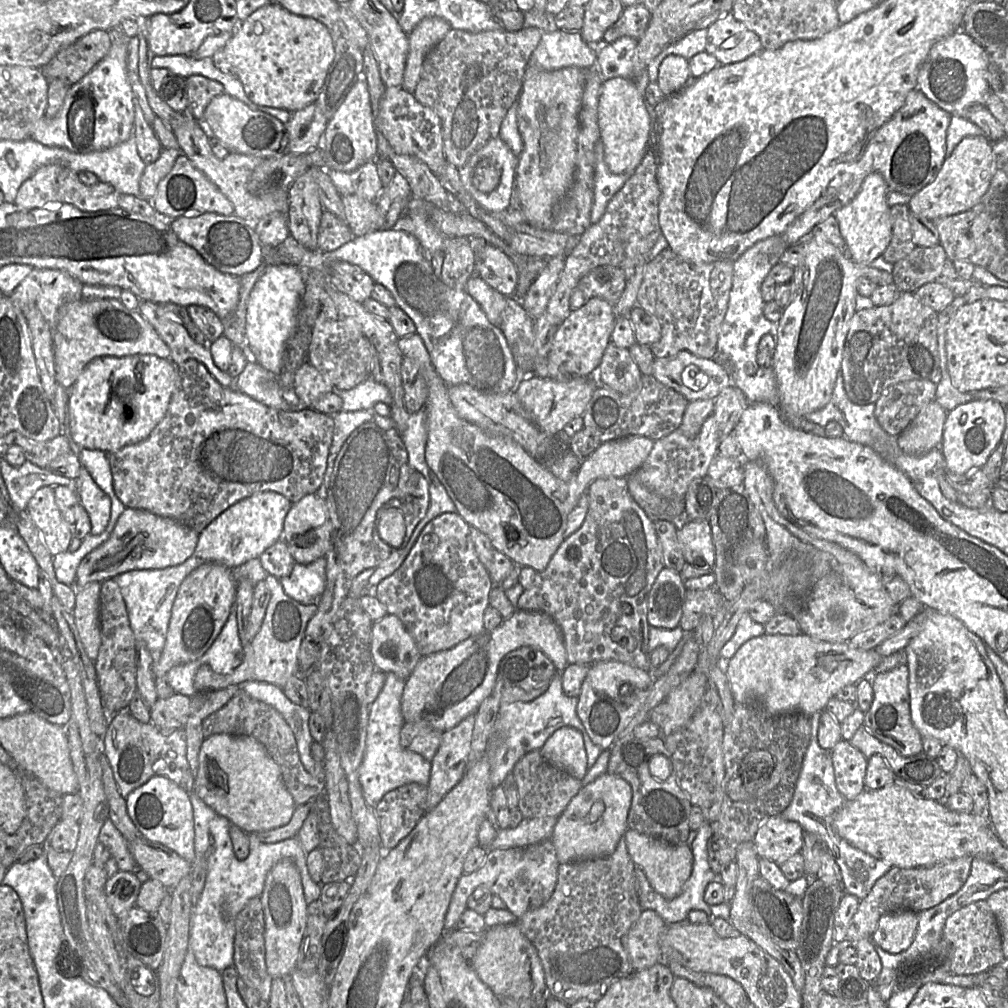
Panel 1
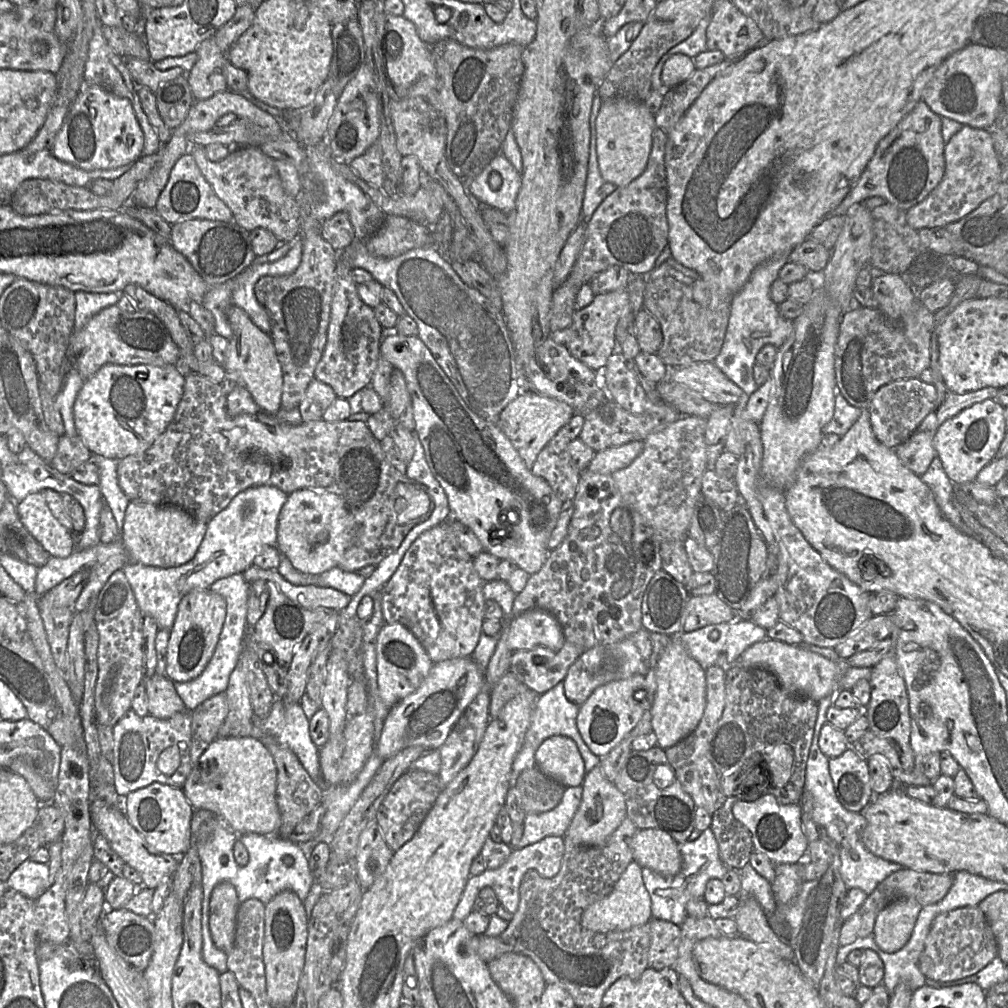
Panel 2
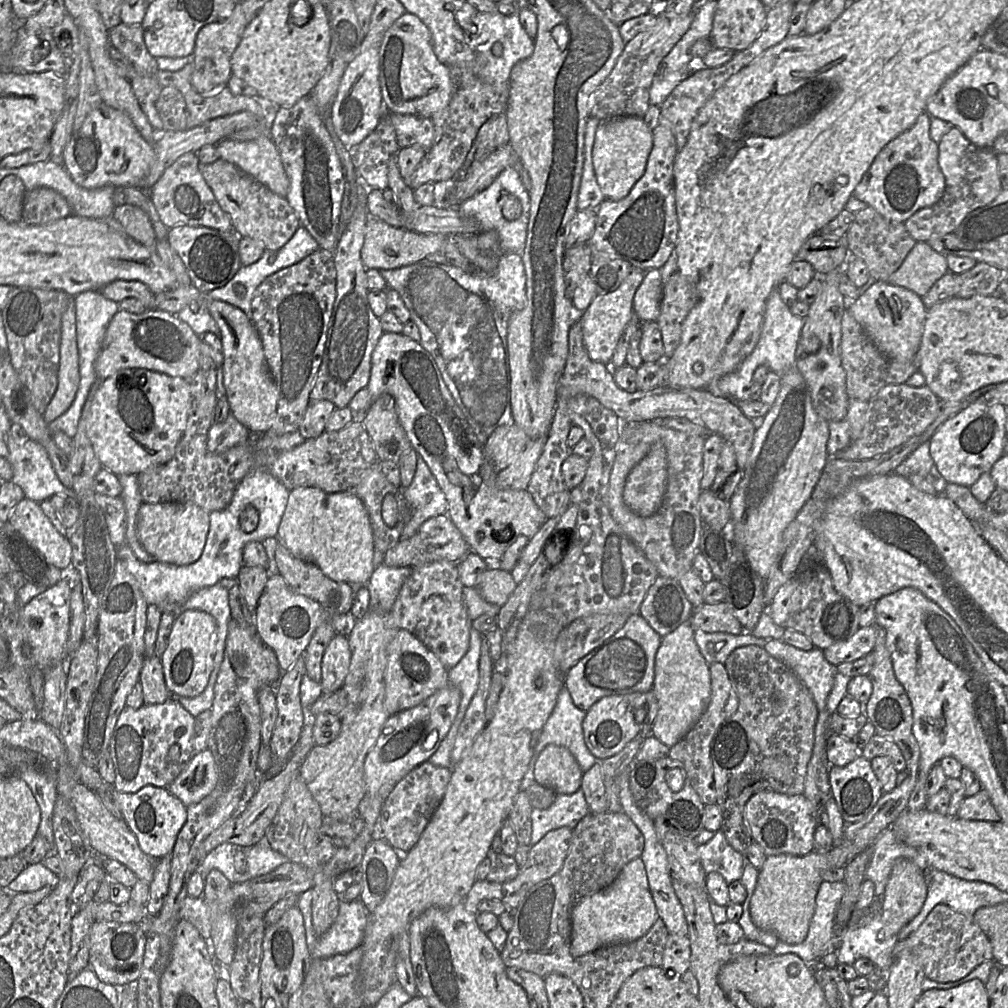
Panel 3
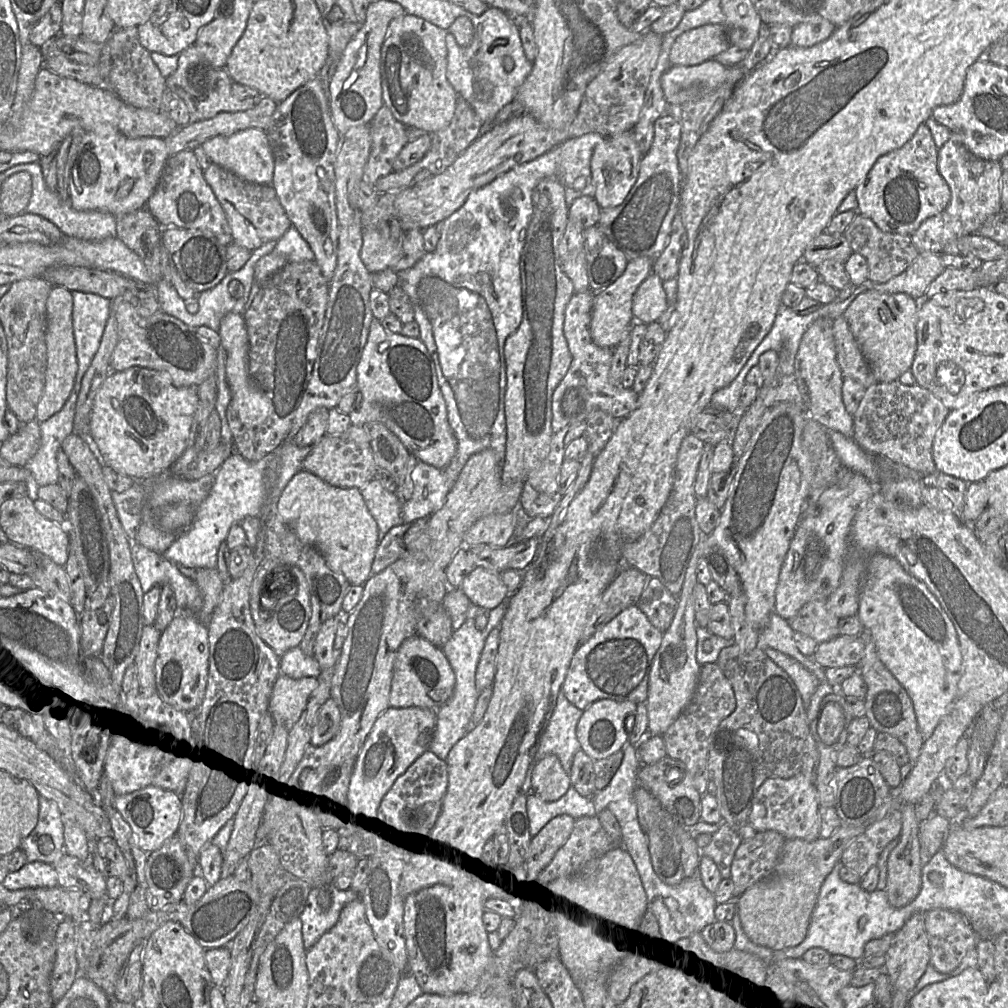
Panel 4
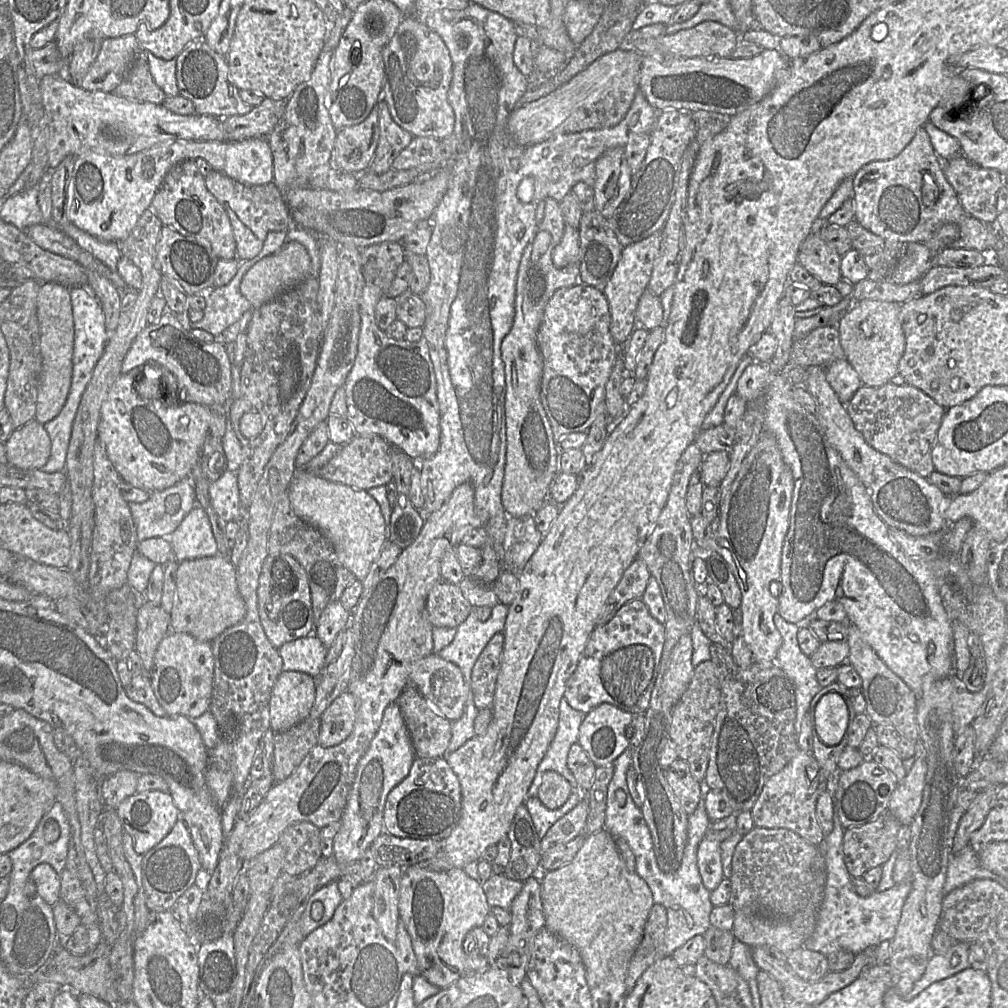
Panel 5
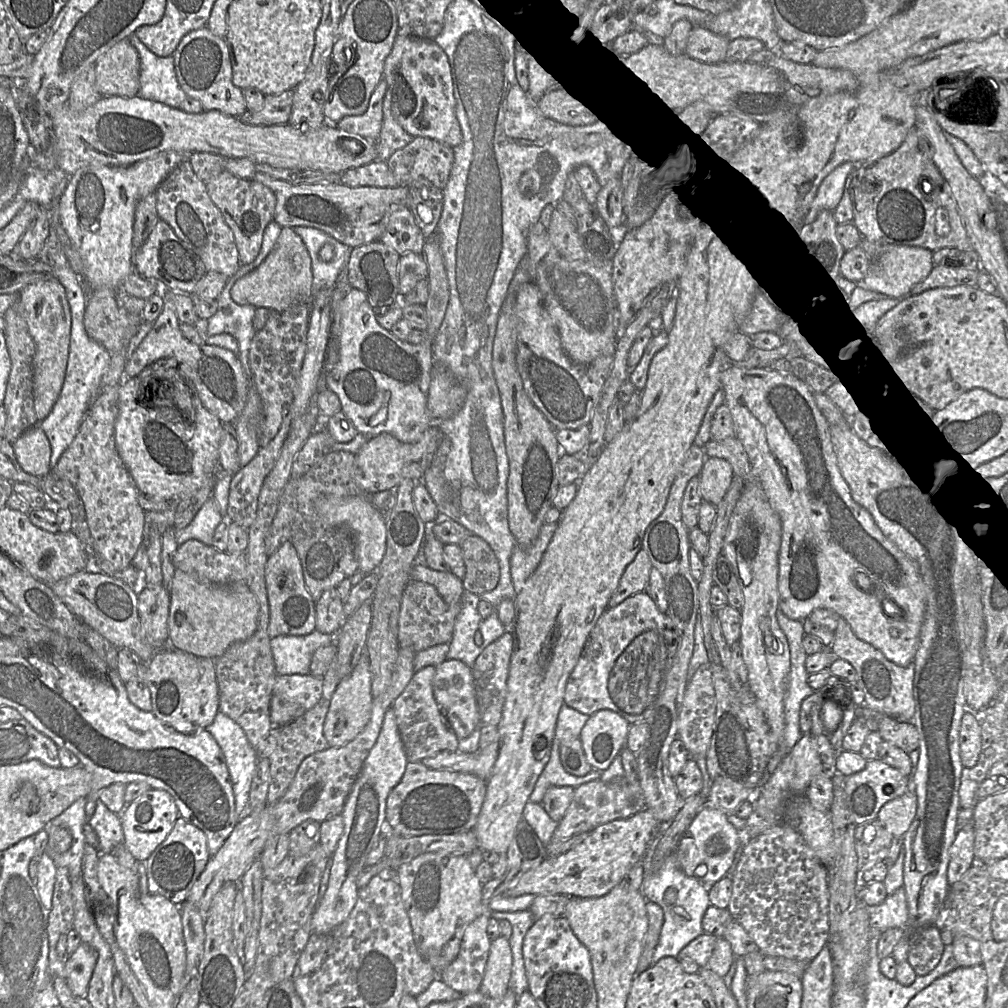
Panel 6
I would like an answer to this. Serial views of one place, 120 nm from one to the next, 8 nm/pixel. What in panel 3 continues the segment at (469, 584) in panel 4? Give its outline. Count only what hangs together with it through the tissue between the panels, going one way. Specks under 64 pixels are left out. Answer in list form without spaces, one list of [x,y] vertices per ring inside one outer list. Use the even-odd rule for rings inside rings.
[[[490,565],[479,576],[476,588],[486,602],[502,607],[516,586],[510,572],[499,569],[497,565]]]

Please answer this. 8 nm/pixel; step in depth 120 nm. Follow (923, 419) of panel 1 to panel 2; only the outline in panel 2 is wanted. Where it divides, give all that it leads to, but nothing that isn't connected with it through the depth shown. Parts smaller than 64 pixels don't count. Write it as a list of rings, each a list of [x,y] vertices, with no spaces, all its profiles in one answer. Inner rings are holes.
[[[915,431],[896,447],[896,453],[905,467],[922,476],[937,455],[933,445],[934,432]]]

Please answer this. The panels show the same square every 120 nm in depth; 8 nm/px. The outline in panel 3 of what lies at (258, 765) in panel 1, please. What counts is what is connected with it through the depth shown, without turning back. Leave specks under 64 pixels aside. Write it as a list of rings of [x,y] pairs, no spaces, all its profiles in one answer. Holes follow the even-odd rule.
[[[209,749],[193,755],[178,777],[167,787],[187,807],[200,802],[215,788],[218,772]]]

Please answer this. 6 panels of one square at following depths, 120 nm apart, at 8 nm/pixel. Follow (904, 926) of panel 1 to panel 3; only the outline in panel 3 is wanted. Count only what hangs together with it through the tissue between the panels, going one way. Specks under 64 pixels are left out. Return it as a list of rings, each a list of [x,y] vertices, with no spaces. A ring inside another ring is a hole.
[[[897,858],[882,898],[883,927],[878,939],[897,935],[920,912],[927,893],[924,871],[907,858]]]

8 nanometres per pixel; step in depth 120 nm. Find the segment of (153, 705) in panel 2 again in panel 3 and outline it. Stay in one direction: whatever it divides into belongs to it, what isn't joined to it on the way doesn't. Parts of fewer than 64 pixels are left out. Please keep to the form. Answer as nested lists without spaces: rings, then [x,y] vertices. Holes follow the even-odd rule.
[[[156,655],[146,657],[140,672],[145,704],[161,704],[174,698],[166,686],[162,662]]]

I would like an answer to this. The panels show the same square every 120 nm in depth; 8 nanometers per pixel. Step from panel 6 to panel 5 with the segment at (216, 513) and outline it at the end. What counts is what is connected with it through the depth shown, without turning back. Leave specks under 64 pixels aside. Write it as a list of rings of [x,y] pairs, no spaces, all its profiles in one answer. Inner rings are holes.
[[[196,506],[170,535],[177,561],[183,562],[218,555],[218,547],[206,511]]]

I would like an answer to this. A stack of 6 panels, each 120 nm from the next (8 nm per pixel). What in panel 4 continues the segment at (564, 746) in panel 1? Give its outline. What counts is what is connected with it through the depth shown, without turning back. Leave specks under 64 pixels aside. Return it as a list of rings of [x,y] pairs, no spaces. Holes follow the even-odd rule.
[[[550,755],[538,763],[533,771],[533,791],[543,799],[556,802],[572,787],[570,775],[562,761]]]

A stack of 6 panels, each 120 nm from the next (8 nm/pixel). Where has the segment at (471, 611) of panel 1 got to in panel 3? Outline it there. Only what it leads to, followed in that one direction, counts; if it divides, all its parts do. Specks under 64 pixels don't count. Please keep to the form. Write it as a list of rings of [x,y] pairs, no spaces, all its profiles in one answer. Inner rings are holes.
[[[439,561],[411,567],[412,572],[389,612],[395,627],[415,635],[447,670],[455,666],[468,651],[472,628],[472,620],[468,618],[463,600],[464,586],[456,564]]]

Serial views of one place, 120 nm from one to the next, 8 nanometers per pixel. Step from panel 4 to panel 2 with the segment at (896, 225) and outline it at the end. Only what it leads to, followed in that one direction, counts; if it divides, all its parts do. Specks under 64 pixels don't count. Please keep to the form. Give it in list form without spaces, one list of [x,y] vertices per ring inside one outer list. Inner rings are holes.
[[[921,99],[878,143],[859,180],[831,215],[846,215],[854,204],[872,197],[881,197],[904,211],[923,201],[942,180],[945,171],[941,122],[941,117]]]

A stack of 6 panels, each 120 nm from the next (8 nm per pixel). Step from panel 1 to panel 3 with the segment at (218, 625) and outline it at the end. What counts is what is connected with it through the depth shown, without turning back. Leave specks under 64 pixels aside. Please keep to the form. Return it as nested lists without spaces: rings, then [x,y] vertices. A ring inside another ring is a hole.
[[[186,610],[177,614],[161,657],[165,683],[173,696],[195,697],[204,691],[213,669],[217,640],[217,624],[209,613]]]

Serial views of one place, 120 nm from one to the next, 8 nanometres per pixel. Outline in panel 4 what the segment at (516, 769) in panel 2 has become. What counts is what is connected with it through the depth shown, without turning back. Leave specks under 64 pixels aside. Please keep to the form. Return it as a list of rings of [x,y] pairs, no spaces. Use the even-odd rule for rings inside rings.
[[[563,690],[559,693],[556,708],[543,734],[541,746],[528,769],[522,793],[535,794],[533,791],[534,768],[550,755],[557,756],[562,761],[566,772],[569,775],[572,773],[574,756],[582,749],[577,736],[577,726],[583,712],[570,702]]]

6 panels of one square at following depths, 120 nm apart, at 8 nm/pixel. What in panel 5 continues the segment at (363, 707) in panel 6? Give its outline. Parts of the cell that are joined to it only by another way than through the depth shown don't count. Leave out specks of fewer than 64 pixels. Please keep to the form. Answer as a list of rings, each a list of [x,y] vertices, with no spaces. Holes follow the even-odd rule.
[[[344,691],[328,706],[320,718],[318,744],[332,747],[343,742],[353,731],[357,701]]]

